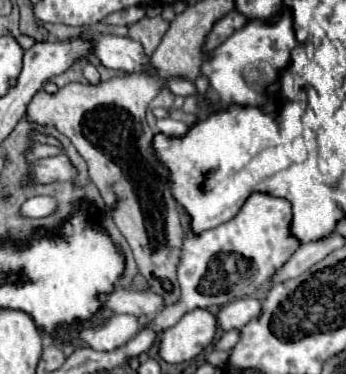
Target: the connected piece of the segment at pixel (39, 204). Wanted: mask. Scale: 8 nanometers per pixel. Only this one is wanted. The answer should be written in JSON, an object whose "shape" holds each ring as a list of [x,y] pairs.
{"shape":[[[37,196],[37,198],[27,200],[27,202],[21,206],[21,212],[23,212],[25,216],[39,218],[39,216],[47,216],[47,214],[51,214],[53,208],[55,208],[55,200],[53,200],[53,198]]]}

